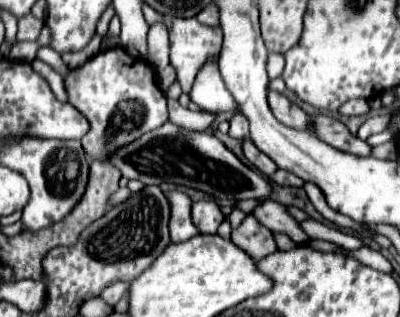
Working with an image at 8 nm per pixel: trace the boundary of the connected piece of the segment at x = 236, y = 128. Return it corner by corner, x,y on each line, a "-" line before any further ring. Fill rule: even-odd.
235,113
229,123
231,123
231,129
229,129
231,137
235,137
235,139
247,139
249,137
249,121
245,119
245,115

